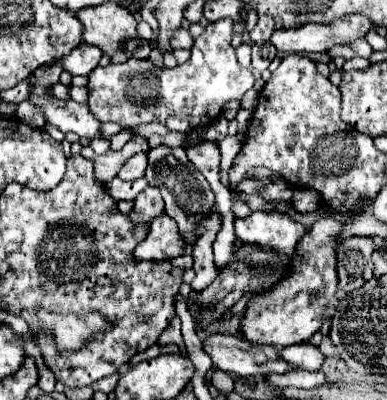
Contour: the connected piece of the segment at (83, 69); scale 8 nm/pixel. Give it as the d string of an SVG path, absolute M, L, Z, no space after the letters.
M79 43L69 55L61 59L61 63L65 71L69 71L71 75L89 75L99 65L101 55L103 51L99 47L89 43Z

